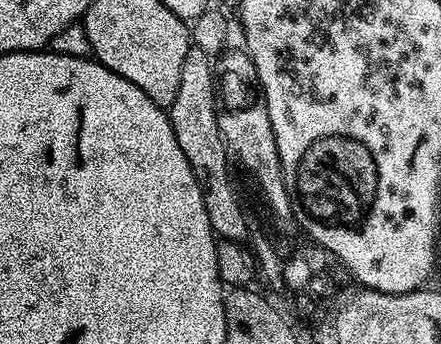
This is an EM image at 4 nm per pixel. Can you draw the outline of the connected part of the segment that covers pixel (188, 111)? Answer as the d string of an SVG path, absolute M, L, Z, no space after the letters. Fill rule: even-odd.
M195 47L186 51L186 60L182 63L182 83L178 87L178 95L174 95L170 116L178 147L182 147L200 188L204 191L206 215L210 215L213 233L225 241L243 242L248 233L248 217L240 206L240 197L228 174L230 154L224 144L224 137L220 134L218 77L214 72L213 58L206 51Z

